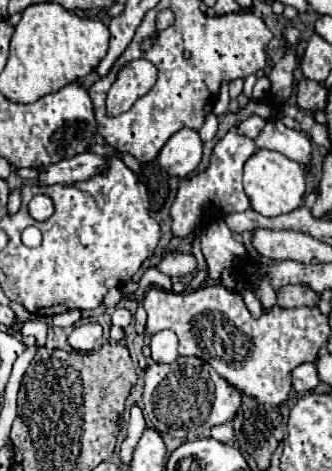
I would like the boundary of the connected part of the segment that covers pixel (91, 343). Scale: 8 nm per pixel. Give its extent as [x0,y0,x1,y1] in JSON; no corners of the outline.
[68,323,102,351]

